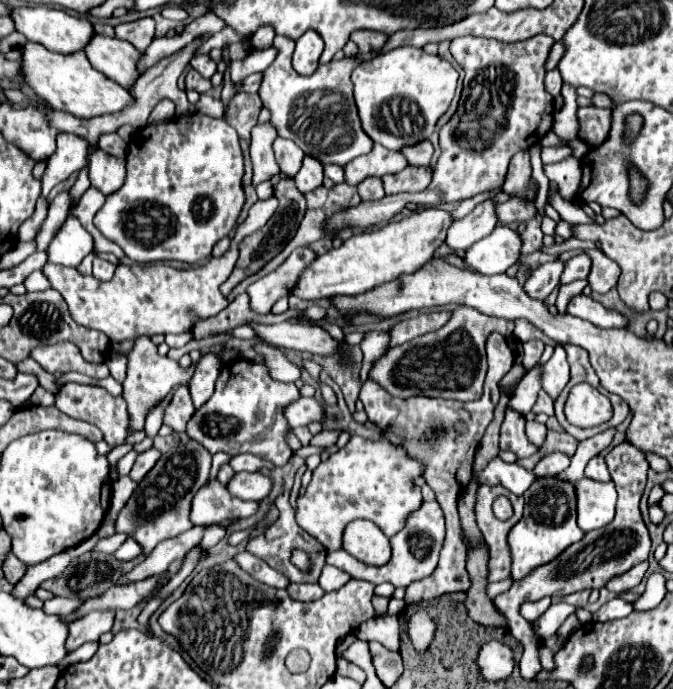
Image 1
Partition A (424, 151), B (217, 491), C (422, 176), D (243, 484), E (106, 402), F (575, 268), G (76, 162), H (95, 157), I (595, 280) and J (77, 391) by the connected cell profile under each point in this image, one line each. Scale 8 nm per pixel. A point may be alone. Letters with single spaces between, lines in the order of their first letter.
A
B
C
D
E J
F
G
H
I

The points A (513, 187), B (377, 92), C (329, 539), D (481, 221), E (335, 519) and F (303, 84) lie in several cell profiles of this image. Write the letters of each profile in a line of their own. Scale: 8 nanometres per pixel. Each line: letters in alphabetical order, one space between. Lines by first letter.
A
B
C E
D
F

